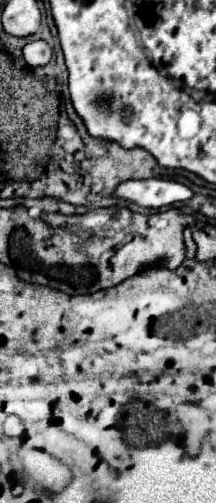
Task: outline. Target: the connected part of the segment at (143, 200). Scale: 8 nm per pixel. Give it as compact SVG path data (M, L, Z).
M148 178L148 180L120 182L114 188L112 196L132 202L136 206L144 206L144 208L162 208L162 206L170 206L174 202L190 200L194 196L194 192L174 180Z

